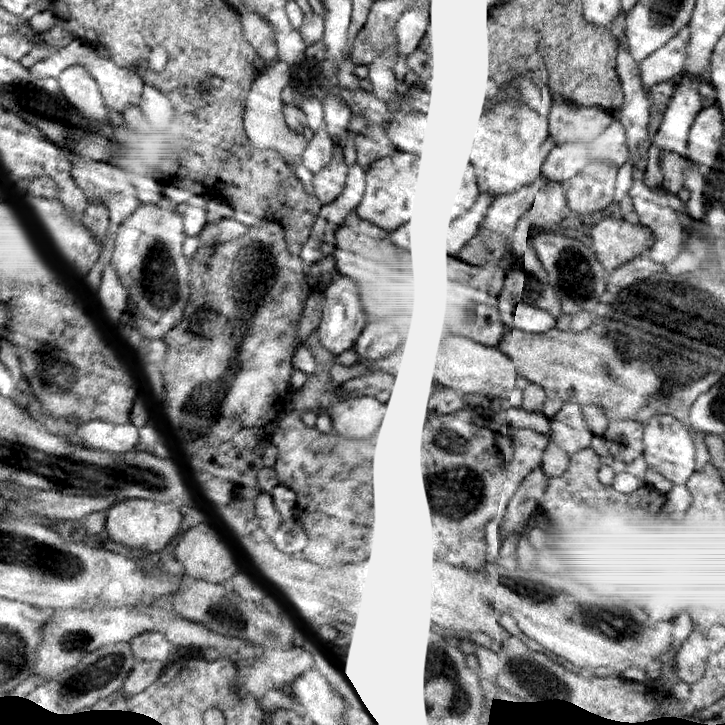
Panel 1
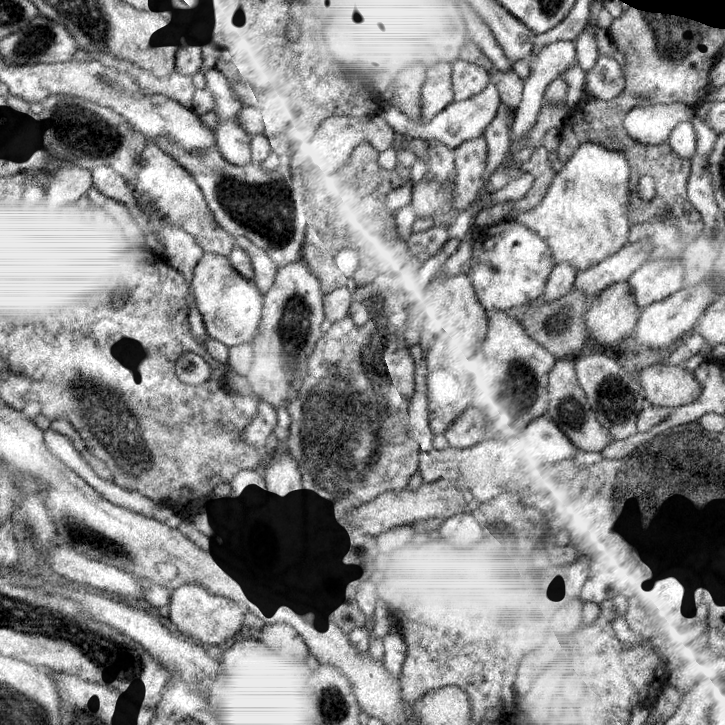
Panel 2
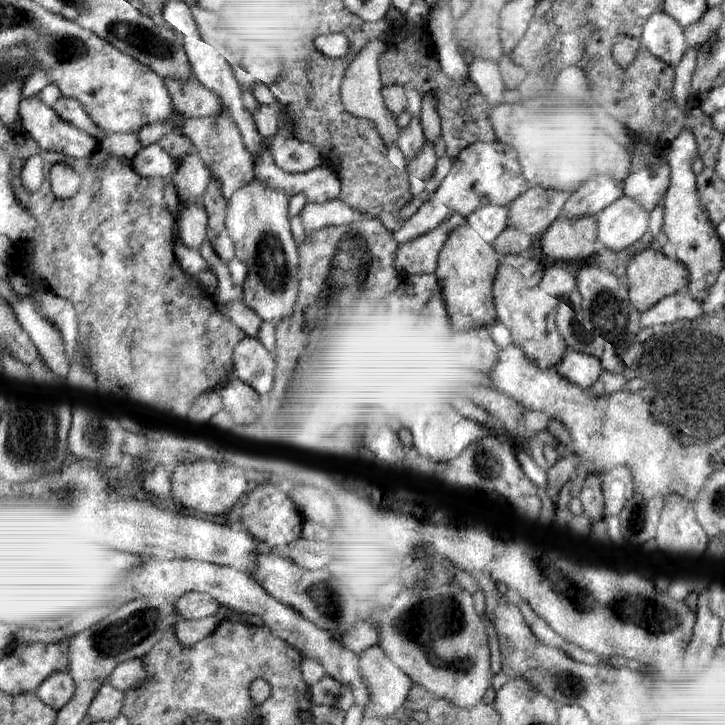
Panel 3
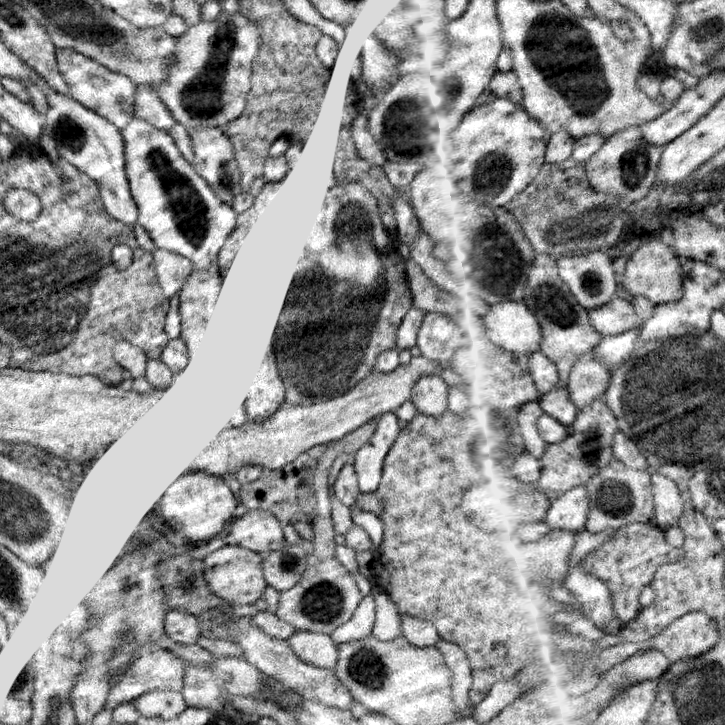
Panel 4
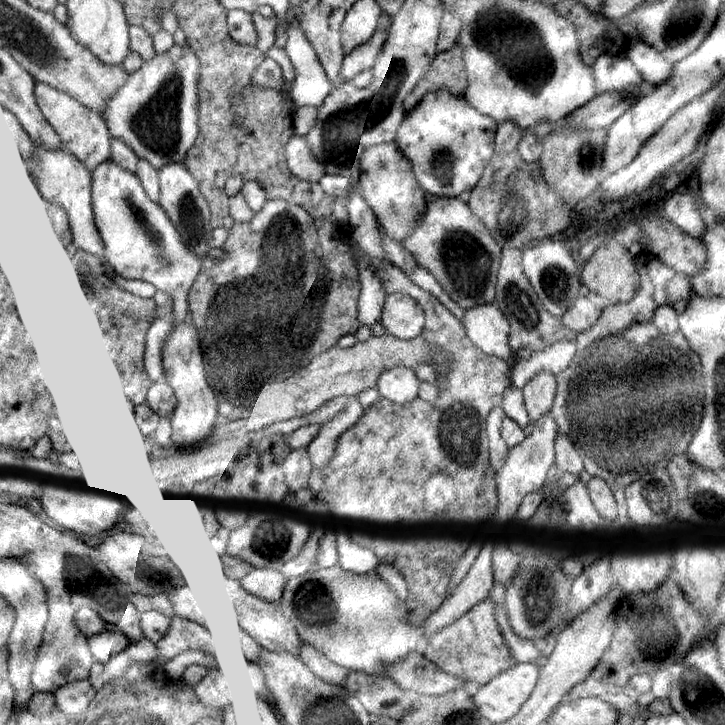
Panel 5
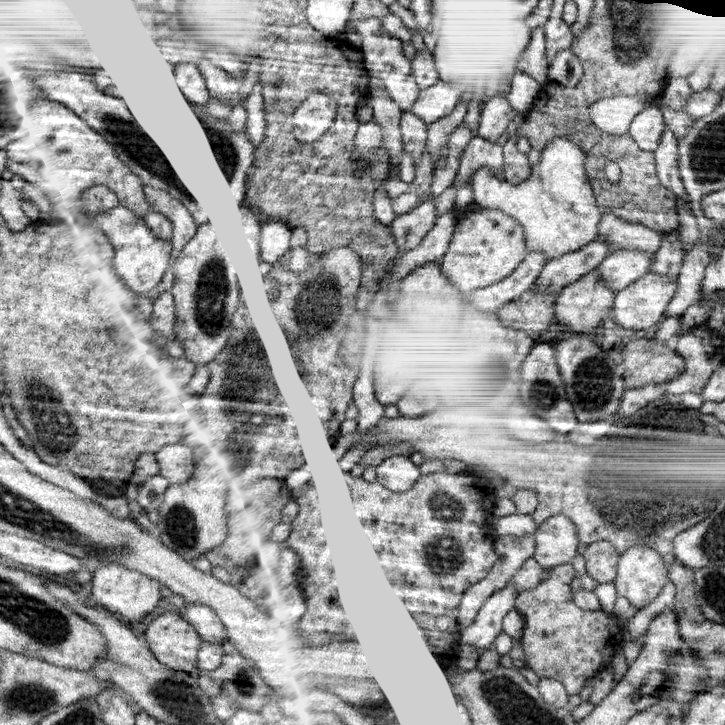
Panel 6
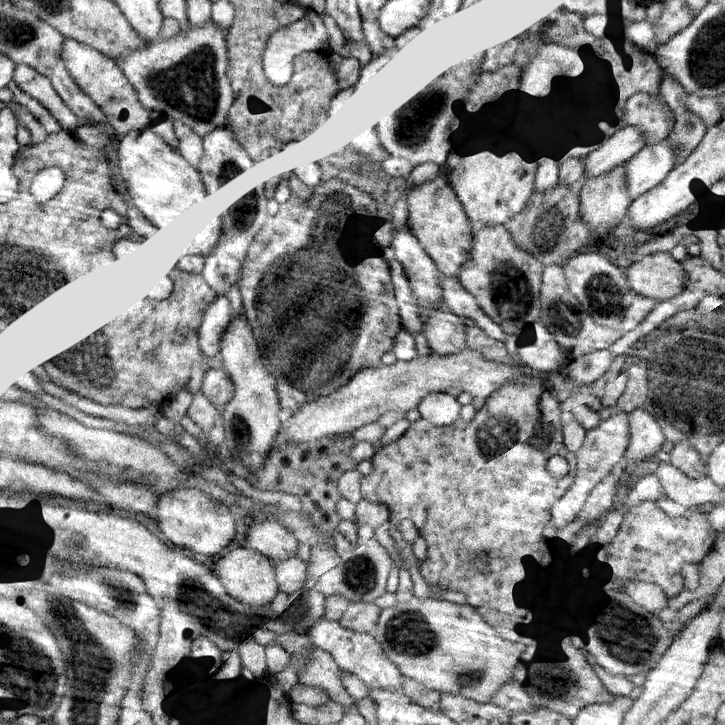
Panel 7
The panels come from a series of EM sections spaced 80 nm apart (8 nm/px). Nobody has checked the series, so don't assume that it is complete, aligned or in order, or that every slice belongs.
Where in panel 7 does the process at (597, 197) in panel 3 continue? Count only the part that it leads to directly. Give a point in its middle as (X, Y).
(649, 169)

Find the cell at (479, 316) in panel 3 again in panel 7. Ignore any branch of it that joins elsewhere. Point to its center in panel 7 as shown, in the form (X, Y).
(440, 223)

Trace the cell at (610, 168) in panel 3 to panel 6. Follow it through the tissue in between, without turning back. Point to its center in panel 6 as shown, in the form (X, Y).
(620, 235)

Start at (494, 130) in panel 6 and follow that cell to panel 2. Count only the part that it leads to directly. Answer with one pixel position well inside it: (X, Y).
(548, 63)

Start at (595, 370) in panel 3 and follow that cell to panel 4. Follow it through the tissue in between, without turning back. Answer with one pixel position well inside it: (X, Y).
(511, 326)

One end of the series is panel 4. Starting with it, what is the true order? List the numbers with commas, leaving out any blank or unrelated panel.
4, 5, 7, 2, 6, 1, 3

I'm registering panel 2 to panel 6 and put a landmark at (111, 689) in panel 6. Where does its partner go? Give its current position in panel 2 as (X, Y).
(190, 721)

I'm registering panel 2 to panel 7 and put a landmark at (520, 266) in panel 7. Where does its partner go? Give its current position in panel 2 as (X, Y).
(529, 350)

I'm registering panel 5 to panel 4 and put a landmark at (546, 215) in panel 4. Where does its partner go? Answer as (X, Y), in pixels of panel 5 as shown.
(505, 202)

